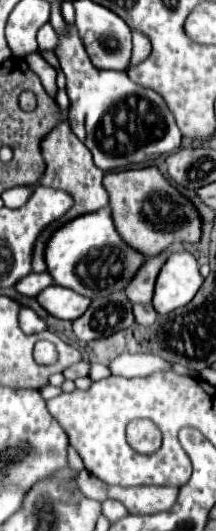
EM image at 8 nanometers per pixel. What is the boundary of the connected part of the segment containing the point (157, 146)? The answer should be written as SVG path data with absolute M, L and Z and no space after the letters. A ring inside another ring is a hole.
M74 27L72 37L60 37L54 53L66 75L70 127L74 135L90 149L96 167L102 171L112 171L124 165L144 163L160 155L170 155L180 147L182 133L164 99L156 91L136 85L120 71L96 69Z

